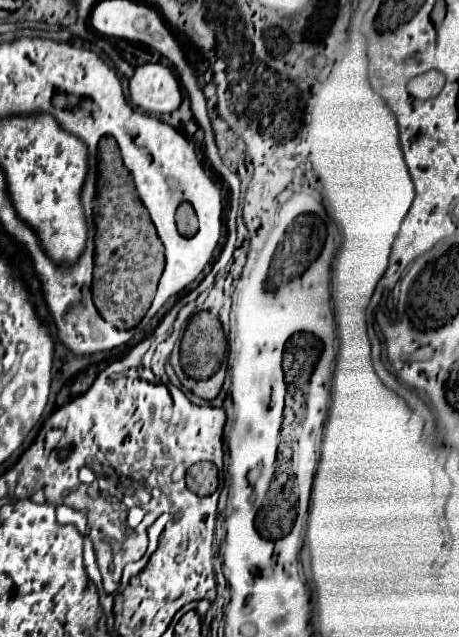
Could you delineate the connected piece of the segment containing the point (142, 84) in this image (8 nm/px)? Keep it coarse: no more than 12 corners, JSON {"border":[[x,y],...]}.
{"border":[[141,65],[129,81],[131,103],[149,115],[181,107],[177,75]]}

